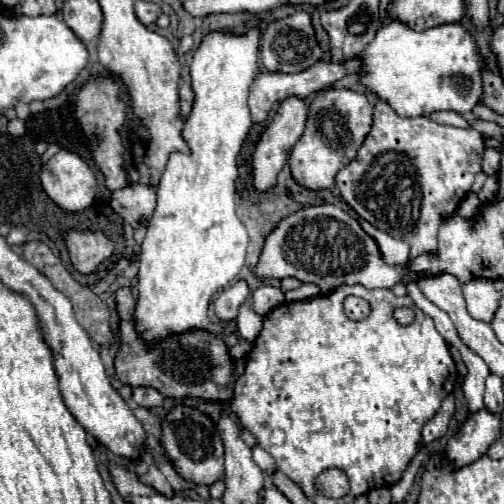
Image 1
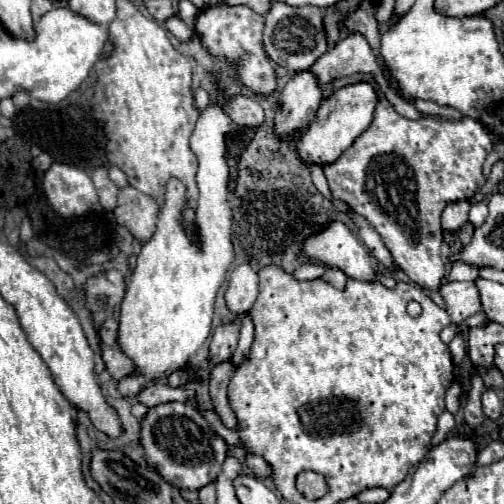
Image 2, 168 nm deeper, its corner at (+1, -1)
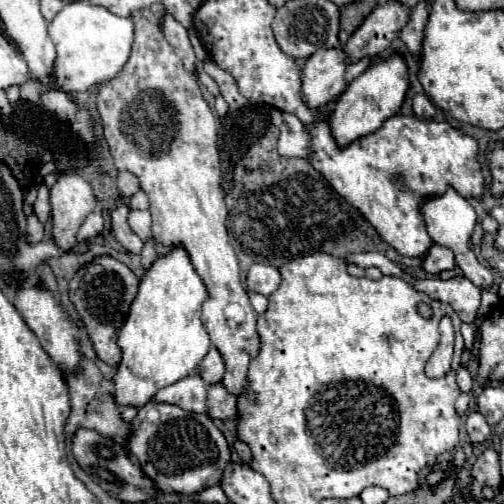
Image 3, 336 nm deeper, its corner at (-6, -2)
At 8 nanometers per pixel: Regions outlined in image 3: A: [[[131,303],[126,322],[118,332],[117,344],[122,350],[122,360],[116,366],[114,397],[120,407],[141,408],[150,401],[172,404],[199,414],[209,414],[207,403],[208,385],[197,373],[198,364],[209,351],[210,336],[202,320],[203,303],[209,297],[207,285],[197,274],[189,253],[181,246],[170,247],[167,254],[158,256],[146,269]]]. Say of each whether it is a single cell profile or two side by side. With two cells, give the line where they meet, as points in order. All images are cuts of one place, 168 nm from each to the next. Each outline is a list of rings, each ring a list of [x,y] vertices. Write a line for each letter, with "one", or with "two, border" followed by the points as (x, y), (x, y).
A: two, border (196, 372), (194, 371), (169, 385), (164, 385), (154, 394), (152, 400)

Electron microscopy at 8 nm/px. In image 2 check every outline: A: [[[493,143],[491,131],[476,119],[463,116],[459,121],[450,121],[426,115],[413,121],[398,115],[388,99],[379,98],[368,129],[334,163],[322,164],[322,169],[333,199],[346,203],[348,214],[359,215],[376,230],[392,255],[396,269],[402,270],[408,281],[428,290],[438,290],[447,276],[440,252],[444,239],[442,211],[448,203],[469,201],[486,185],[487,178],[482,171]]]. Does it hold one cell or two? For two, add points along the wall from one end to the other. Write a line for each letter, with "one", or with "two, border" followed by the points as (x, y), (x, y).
A: one

